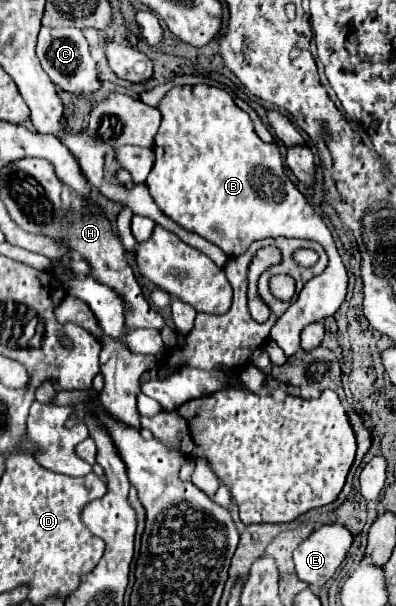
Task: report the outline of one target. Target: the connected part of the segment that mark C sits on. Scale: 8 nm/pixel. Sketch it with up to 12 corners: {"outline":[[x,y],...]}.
{"outline":[[43,26],[37,56],[61,90],[99,88],[79,28]]}

